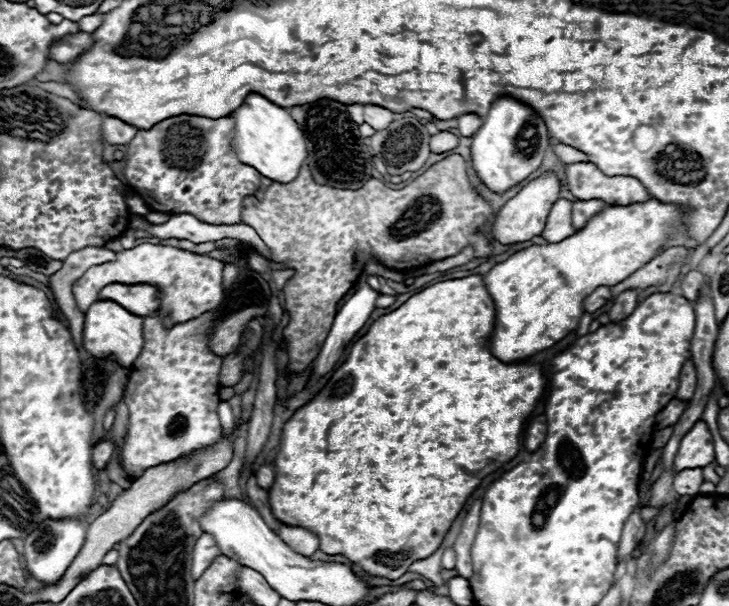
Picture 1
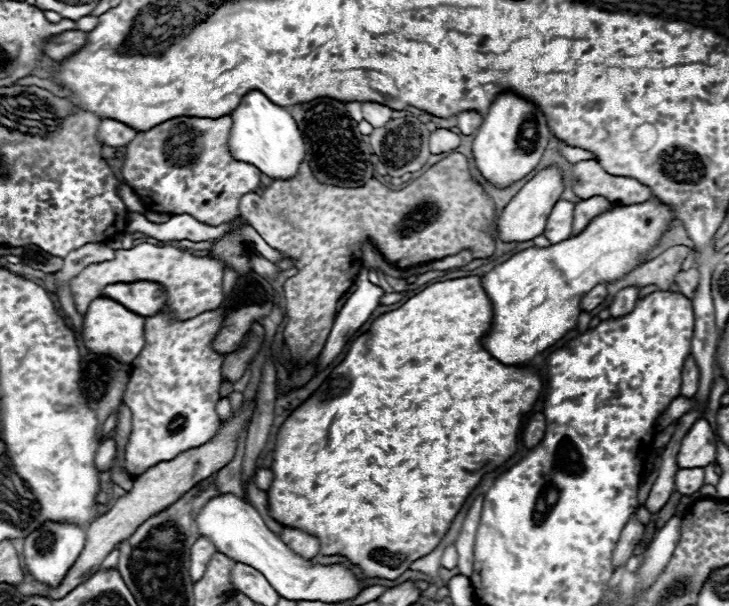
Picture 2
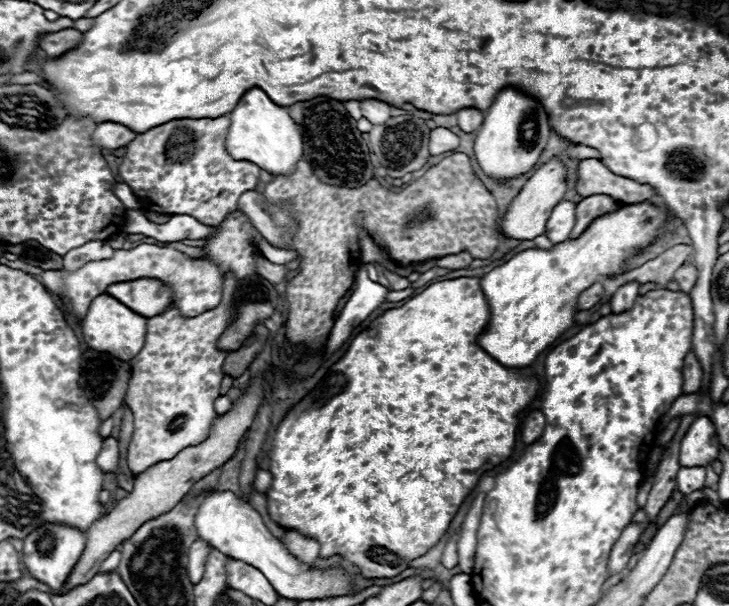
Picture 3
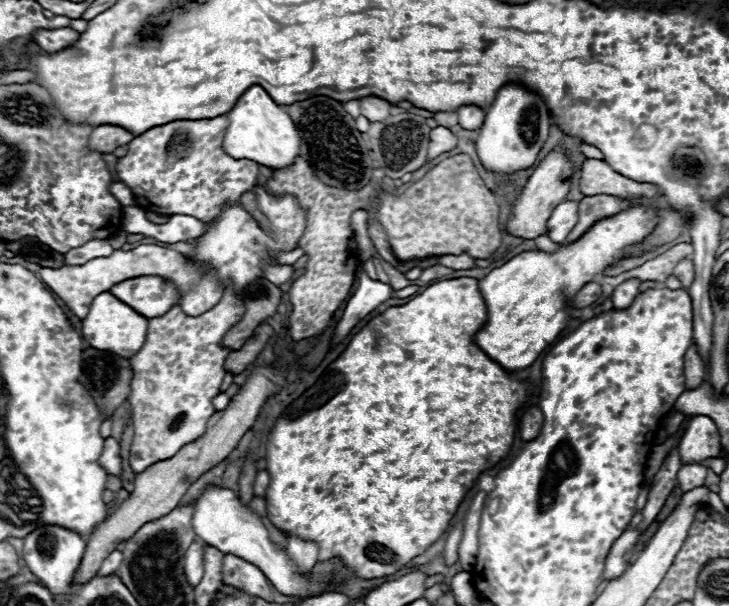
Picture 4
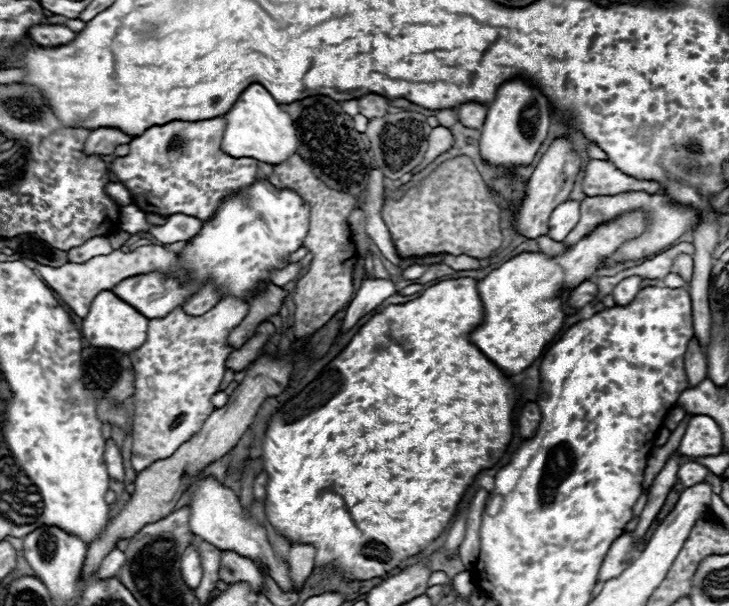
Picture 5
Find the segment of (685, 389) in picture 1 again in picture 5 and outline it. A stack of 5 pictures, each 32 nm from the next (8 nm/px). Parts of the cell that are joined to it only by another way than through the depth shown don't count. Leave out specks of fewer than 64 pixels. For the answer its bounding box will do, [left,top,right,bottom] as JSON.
[684,338,708,388]

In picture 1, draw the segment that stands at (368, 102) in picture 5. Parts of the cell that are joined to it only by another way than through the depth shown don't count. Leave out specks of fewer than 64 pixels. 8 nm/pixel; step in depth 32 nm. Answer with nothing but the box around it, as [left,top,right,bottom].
[364,106,394,132]

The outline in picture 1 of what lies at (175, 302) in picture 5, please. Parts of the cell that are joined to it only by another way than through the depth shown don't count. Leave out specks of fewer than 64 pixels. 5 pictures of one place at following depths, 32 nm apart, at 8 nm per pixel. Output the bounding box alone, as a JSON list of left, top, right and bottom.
[98,284,160,316]

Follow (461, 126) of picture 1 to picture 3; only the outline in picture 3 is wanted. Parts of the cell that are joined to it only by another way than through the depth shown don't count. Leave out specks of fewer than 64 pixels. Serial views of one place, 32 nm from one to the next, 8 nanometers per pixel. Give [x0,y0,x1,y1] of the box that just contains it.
[458,108,484,134]

